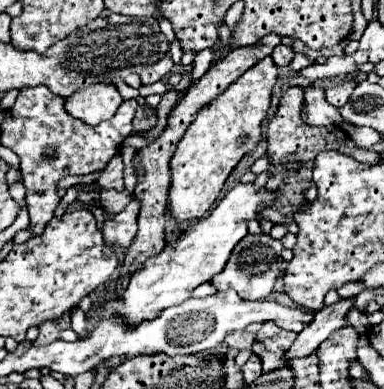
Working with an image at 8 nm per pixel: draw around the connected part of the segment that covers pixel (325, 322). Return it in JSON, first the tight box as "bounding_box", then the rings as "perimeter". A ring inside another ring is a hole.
{"bounding_box":[285,299,353,365],"perimeter":[[[341,299],[335,305],[329,305],[317,311],[313,321],[305,325],[305,329],[297,335],[291,349],[285,353],[285,365],[289,365],[293,359],[311,355],[335,329],[339,329],[345,323],[345,313],[351,307],[353,307],[353,301]]]}

